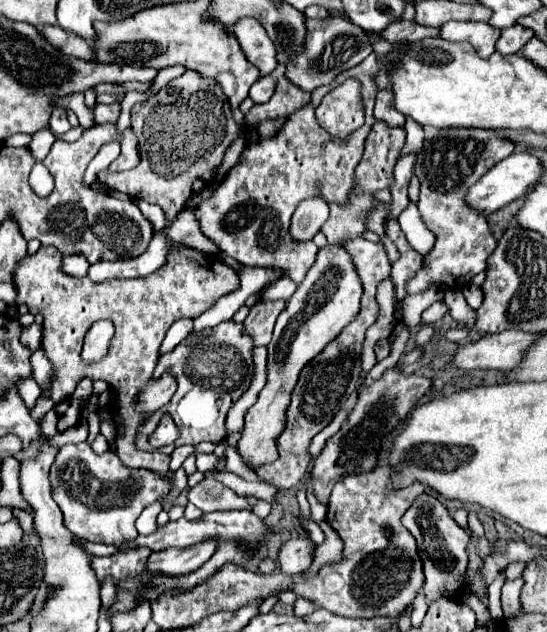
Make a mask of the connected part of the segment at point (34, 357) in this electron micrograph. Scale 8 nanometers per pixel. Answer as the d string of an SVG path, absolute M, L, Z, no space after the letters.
M40 346L30 357L32 375L38 383L43 396L49 396L48 385L51 379L52 366L45 356L45 352Z

